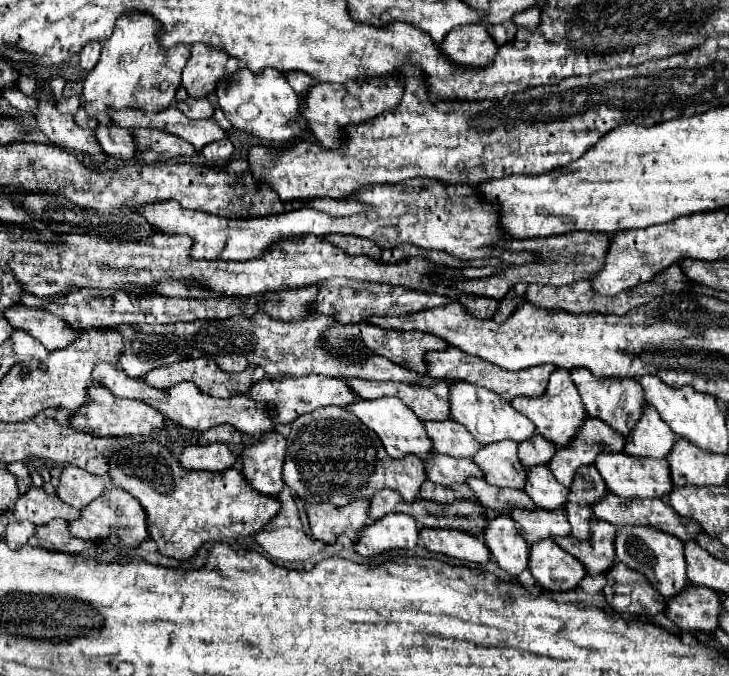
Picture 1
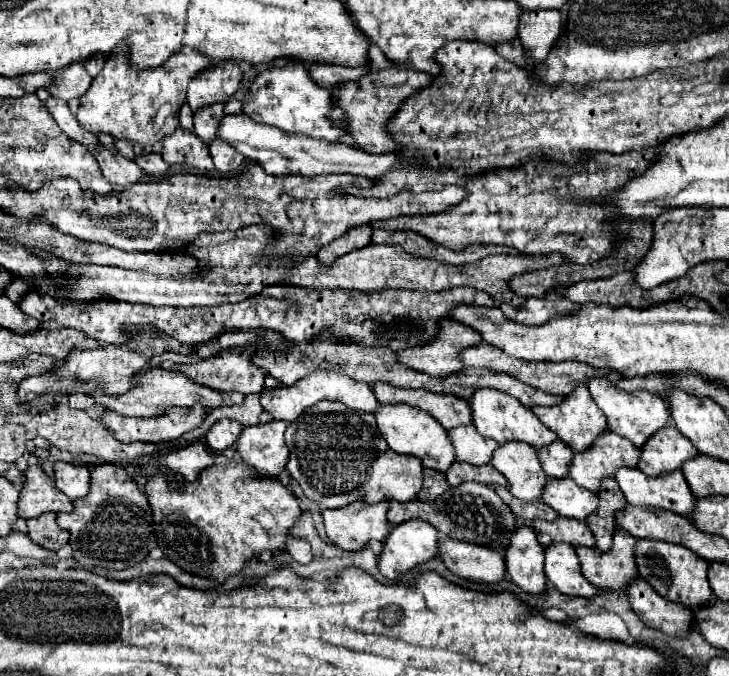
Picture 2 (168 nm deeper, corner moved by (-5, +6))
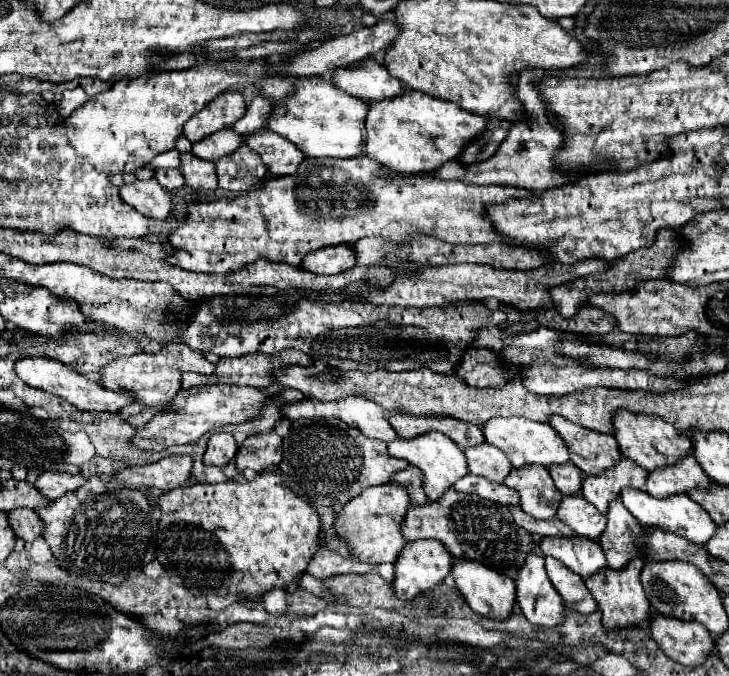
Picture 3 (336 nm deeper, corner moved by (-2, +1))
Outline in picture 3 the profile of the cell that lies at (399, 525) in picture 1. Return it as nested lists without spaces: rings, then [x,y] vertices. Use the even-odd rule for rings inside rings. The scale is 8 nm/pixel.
[[[417,540],[417,544],[407,544],[395,562],[395,596],[413,600],[441,584],[451,568],[453,558],[441,544],[437,544],[437,540]]]

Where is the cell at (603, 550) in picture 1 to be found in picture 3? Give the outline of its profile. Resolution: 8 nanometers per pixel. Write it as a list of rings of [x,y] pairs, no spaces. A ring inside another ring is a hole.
[[[633,560],[629,568],[623,568],[621,572],[613,572],[611,568],[605,568],[605,572],[599,572],[593,576],[593,580],[585,580],[589,592],[599,604],[599,610],[603,614],[603,626],[605,630],[615,630],[615,628],[633,628],[633,626],[647,626],[651,622],[651,606],[649,600],[643,592],[639,574],[643,570],[643,560]]]

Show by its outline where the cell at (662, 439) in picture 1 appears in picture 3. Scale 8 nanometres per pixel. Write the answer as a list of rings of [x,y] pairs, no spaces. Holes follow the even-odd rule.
[[[685,456],[673,464],[673,468],[659,468],[651,472],[645,484],[645,492],[653,498],[669,498],[675,494],[689,494],[695,488],[709,488],[711,480],[701,472],[701,466],[693,456]]]

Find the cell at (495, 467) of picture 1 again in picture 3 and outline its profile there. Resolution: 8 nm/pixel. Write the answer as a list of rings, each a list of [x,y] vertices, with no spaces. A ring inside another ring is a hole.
[[[529,466],[513,468],[505,478],[505,486],[513,488],[521,496],[521,508],[537,520],[553,520],[561,504],[561,492],[557,492],[547,468]]]

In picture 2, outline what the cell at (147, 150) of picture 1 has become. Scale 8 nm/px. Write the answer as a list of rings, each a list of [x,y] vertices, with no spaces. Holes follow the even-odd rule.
[[[178,127],[172,135],[166,135],[162,141],[162,159],[168,165],[186,163],[198,171],[212,171],[214,163],[208,151],[208,145],[194,133]]]

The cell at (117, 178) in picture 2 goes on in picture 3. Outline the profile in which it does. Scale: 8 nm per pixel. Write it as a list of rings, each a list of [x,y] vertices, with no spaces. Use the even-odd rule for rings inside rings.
[[[155,178],[145,182],[141,180],[135,184],[125,184],[119,192],[123,200],[143,216],[157,218],[157,220],[165,220],[173,216],[173,210],[175,210],[173,196],[165,192],[165,188],[161,188]]]

